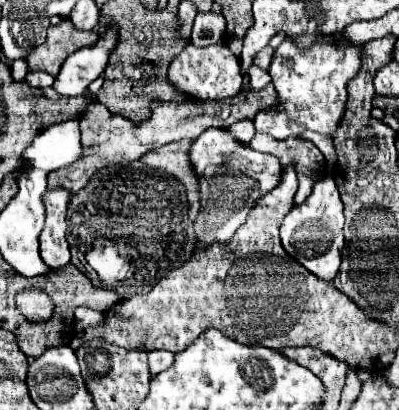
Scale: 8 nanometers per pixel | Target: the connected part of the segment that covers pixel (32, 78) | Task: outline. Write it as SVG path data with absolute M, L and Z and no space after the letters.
M29 71L26 75L26 82L34 88L51 87L55 77L43 71Z

